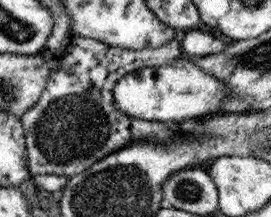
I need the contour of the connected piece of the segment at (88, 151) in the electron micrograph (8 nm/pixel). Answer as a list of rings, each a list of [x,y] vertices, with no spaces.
[[[179,30],[169,42],[157,48],[131,50],[69,31],[57,49],[45,52],[49,67],[45,89],[37,102],[19,117],[25,136],[25,167],[29,168],[29,174],[62,175],[68,179],[135,140],[145,138],[165,142],[171,138],[173,142],[177,134],[170,133],[169,123],[127,117],[115,109],[113,86],[120,77],[135,69],[133,61],[165,57],[165,66],[175,63],[182,56],[180,41],[184,35],[185,31]]]

